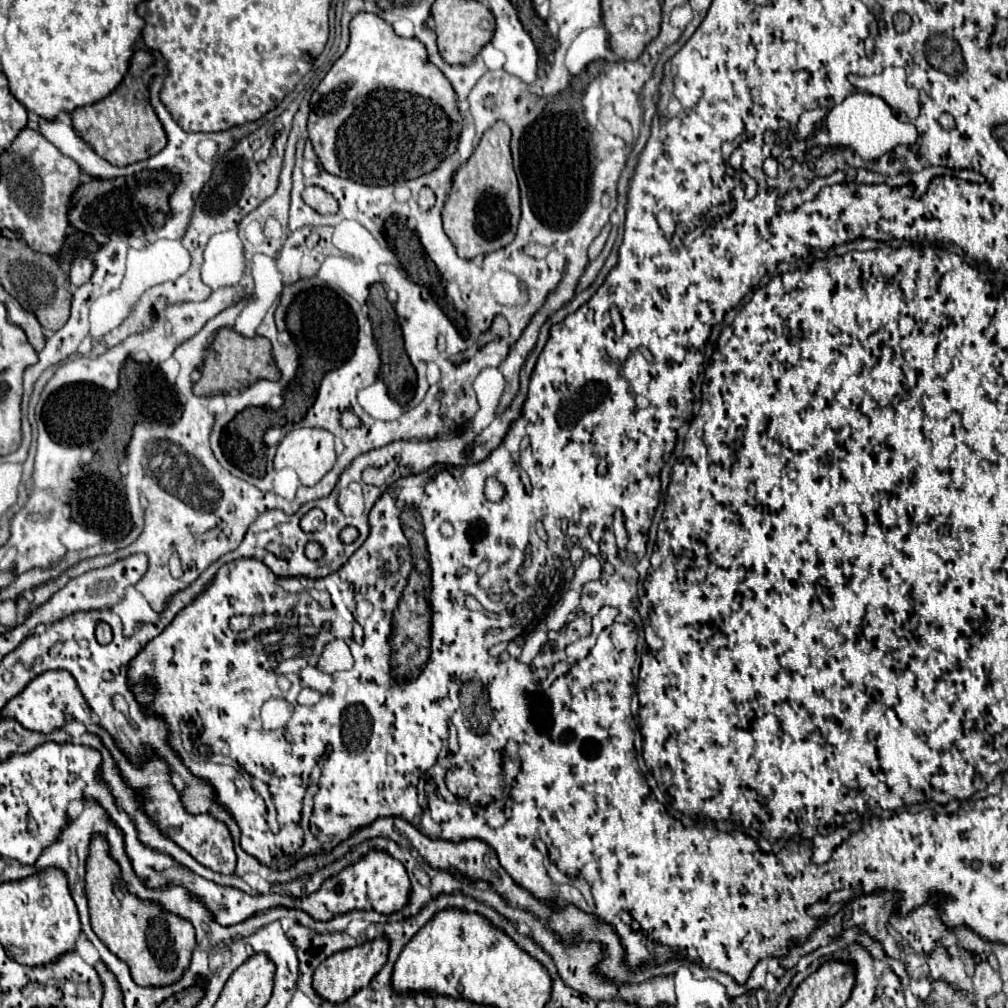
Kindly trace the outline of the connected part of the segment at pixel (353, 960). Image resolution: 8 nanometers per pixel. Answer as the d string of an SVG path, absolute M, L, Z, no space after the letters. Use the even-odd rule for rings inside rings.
M378 938L374 942L366 942L366 944L360 944L356 948L348 948L348 950L342 950L338 954L332 954L332 958L326 958L316 968L312 986L320 998L324 998L332 1004L342 1004L348 998L352 998L358 990L362 990L364 986L370 984L370 980L384 966L386 956L388 956L388 942L384 938Z

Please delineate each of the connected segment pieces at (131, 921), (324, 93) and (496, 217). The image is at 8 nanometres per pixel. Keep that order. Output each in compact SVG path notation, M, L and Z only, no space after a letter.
M96 836L90 844L86 862L86 896L90 908L90 924L102 944L130 968L130 976L138 986L170 986L190 968L196 936L190 922L160 910L156 904L142 902L124 890L120 868L108 854L104 838Z
M362 12L362 14L356 14L350 22L350 44L346 48L346 52L334 62L334 66L328 70L328 74L324 76L324 80L318 84L316 92L312 94L310 98L310 120L308 120L308 134L310 134L310 140L312 140L312 146L324 166L324 170L328 174L334 174L338 178L348 178L348 180L354 180L358 184L368 184L368 186L384 186L384 184L394 184L394 182L402 182L402 180L414 180L418 176L424 176L432 170L438 168L438 164L454 152L454 142L458 140L460 136L460 126L464 122L460 110L458 110L458 96L450 84L450 80L428 60L428 52L426 52L426 46L416 40L416 38L402 38L394 32L394 28L382 20L380 16L376 14L368 14L368 12Z
M496 122L490 130L484 132L480 144L476 146L472 158L458 170L454 184L452 184L452 194L446 200L446 206L442 210L444 218L444 232L452 240L452 244L458 250L460 258L474 260L476 256L486 256L494 250L500 250L508 246L514 240L516 226L520 220L520 190L518 190L518 180L516 172L512 166L512 156L510 156L510 140L512 132L504 122Z

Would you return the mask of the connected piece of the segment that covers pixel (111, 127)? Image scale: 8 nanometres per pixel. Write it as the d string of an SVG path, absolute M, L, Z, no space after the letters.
M136 50L130 60L130 70L126 78L110 96L96 104L76 108L72 112L76 132L96 150L96 154L100 154L114 166L128 166L146 160L158 154L168 144L162 122L150 104L148 84L142 80L142 74L148 70L148 66L152 66L152 62L154 62L152 54Z

